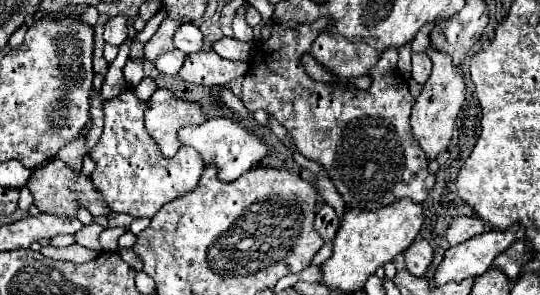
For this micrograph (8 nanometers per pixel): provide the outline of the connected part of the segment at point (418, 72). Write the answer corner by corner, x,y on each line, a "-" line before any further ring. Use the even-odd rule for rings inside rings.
413,54
413,80
417,80
419,84
425,84
425,80
431,74
431,60
427,58
427,54

